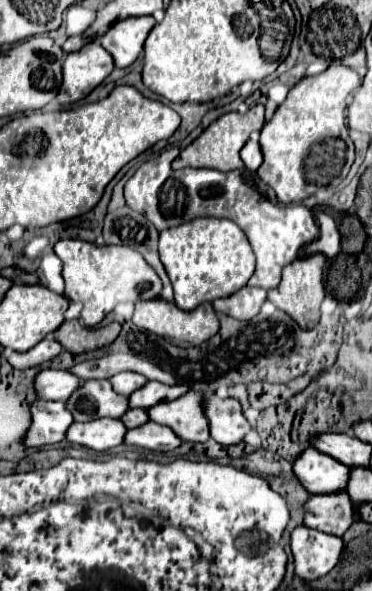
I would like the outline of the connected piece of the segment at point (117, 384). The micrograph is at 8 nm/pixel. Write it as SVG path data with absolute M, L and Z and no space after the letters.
M123 371L123 373L117 373L115 377L109 379L113 389L119 393L119 395L131 395L135 389L143 387L147 383L147 379L139 373L131 373L131 371Z

